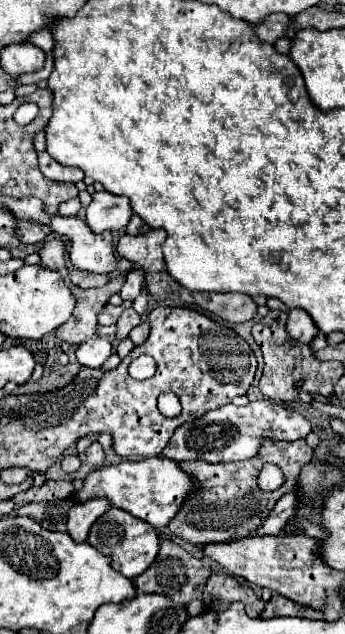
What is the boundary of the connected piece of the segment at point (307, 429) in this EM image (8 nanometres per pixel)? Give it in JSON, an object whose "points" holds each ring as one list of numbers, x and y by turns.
{"points":[[269,399,251,401,245,407,225,405,221,409,209,411,201,419,179,425,169,445,163,449,163,457,173,459,173,461,207,459,209,463,241,461,241,459,249,459,257,455,257,443,261,443,261,439,265,437,297,441,297,439,305,439,309,433,311,433,311,425,303,415,283,405,277,405]]}

